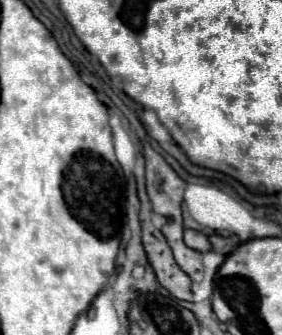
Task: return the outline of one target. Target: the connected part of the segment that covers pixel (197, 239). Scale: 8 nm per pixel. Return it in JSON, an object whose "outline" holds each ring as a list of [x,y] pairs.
{"outline":[[[185,229],[185,245],[187,247],[191,247],[191,249],[195,249],[195,251],[199,251],[199,253],[207,253],[207,251],[211,251],[211,243],[209,243],[209,239],[203,235],[203,233],[199,233],[199,231],[193,231],[193,229]]]}

